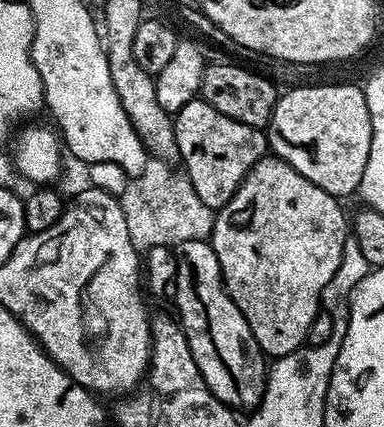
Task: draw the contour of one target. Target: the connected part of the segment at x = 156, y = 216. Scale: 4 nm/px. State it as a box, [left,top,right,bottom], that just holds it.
[120,159,215,252]

